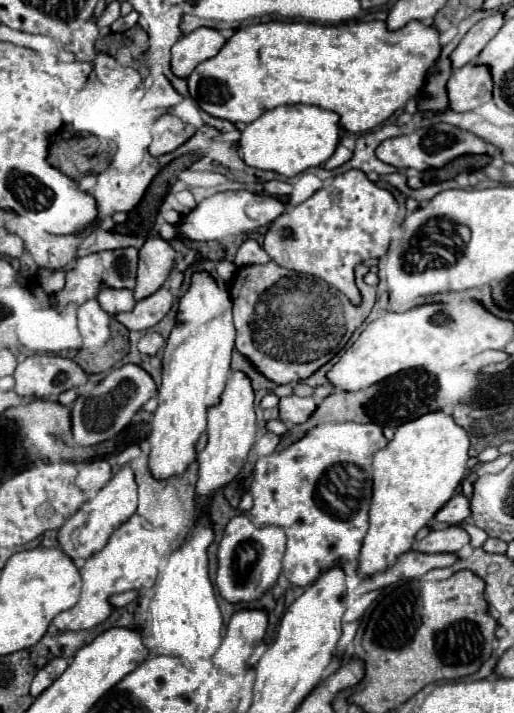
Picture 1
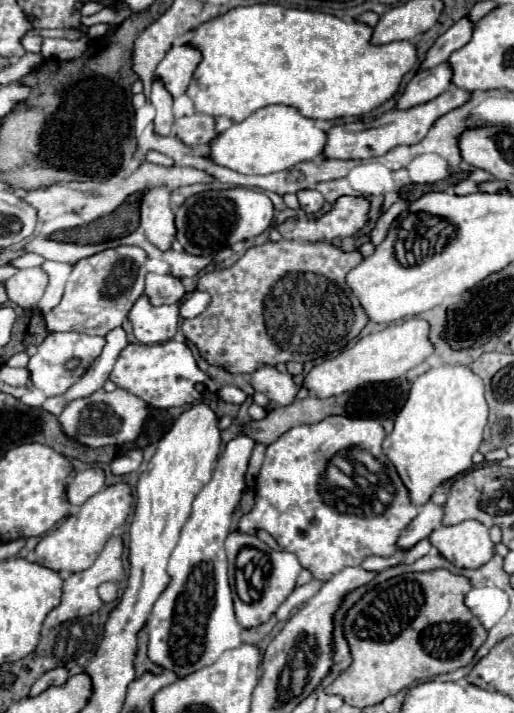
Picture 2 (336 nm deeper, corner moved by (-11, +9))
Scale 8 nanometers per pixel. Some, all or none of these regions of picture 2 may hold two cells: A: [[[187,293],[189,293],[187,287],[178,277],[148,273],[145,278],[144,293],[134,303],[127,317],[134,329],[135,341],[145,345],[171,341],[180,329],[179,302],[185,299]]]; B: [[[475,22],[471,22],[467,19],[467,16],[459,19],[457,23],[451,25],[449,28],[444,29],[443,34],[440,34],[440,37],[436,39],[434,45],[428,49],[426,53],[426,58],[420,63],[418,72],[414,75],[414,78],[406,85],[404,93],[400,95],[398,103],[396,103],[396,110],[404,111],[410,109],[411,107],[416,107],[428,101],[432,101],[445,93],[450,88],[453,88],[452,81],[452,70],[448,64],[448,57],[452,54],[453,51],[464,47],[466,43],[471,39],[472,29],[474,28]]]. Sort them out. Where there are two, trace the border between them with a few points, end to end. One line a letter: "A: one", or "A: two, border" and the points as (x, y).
A: two, border (143, 293), (154, 305), (178, 303)
B: two, border (447, 62), (444, 61), (418, 72)

